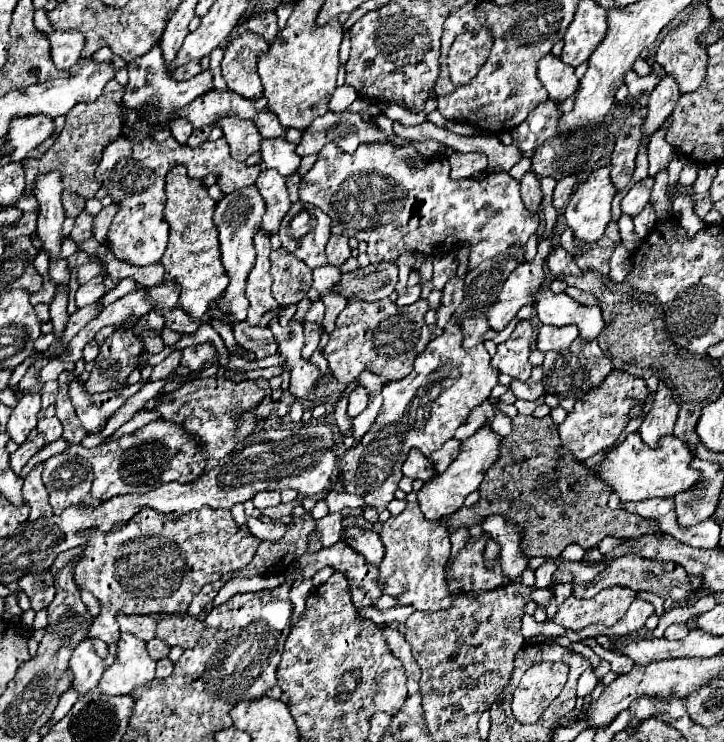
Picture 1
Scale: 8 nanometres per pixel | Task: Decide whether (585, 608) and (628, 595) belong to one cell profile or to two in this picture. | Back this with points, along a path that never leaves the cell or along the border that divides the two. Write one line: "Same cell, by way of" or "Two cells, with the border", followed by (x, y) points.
Same cell, by way of (597, 614)

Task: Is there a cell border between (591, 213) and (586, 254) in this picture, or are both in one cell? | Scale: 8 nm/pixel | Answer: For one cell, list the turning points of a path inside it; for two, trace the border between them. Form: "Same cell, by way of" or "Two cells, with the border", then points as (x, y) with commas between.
Two cells, with the border (574, 238), (592, 244), (593, 241), (598, 241), (602, 236), (606, 234), (607, 225), (612, 221)

